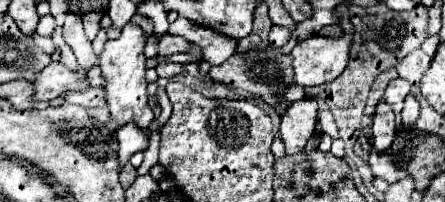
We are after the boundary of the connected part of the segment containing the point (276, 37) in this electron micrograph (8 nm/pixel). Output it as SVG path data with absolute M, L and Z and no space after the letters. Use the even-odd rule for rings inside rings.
M274 25L274 27L272 27L272 31L270 31L269 33L269 38L268 38L269 47L272 48L282 47L290 40L290 35L292 35L292 31L290 31L290 29Z

